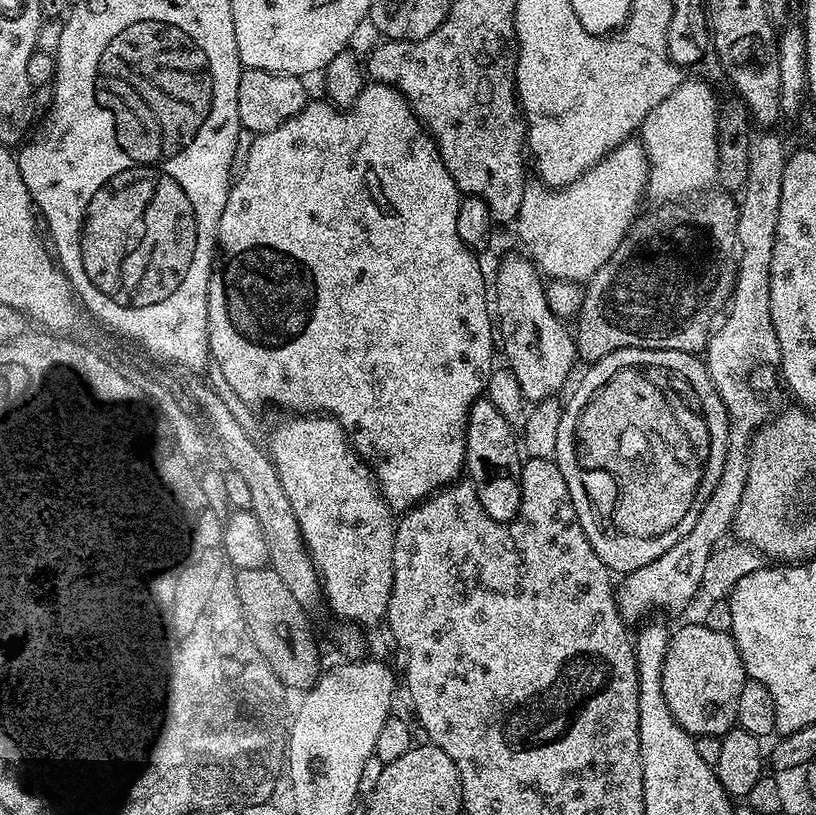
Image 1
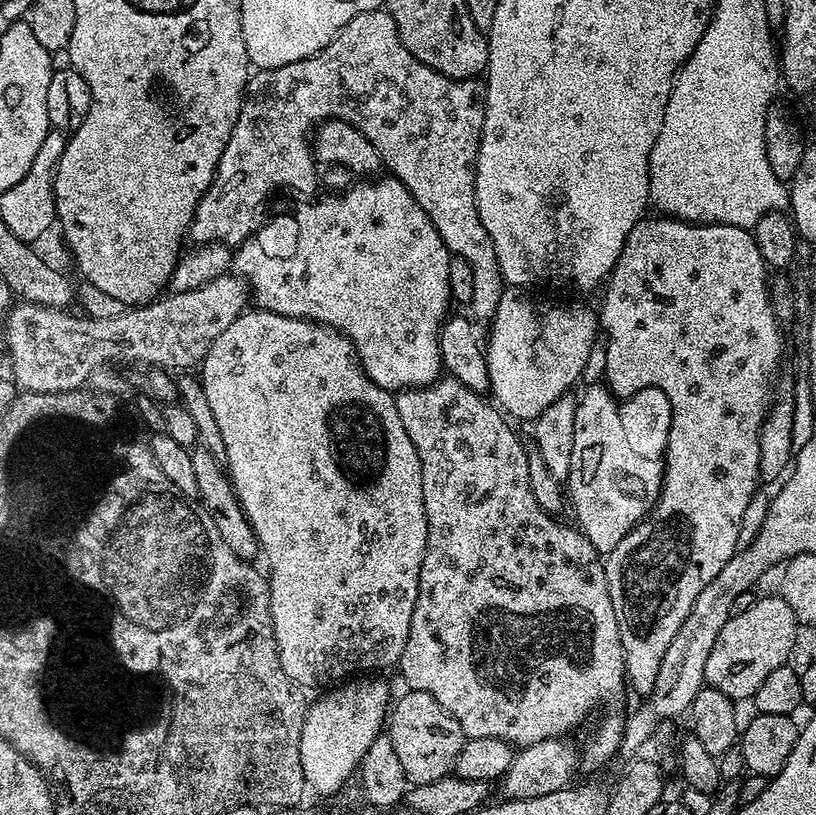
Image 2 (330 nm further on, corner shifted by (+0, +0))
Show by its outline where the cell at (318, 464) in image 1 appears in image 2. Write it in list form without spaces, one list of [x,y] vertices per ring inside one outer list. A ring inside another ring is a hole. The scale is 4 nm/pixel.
[[[263,310],[243,311],[214,339],[209,352],[205,354],[198,368],[200,385],[216,396],[216,392],[220,392],[218,388],[230,384],[230,374],[238,374],[246,368],[242,362],[242,368],[232,372],[234,364],[240,360],[248,362],[248,505],[244,507],[244,513],[257,536],[259,551],[272,567],[268,576],[272,603],[270,614],[282,670],[286,670],[293,684],[311,690],[335,685],[357,674],[372,674],[380,670],[376,668],[399,665],[402,650],[406,650],[406,638],[410,634],[410,618],[414,618],[414,602],[418,602],[418,582],[422,558],[426,554],[428,523],[426,506],[422,502],[422,462],[418,462],[418,450],[414,450],[414,442],[410,442],[406,426],[402,426],[395,395],[370,382],[368,375],[360,369],[355,348],[341,332],[325,324],[315,324],[313,320],[290,318]]]

